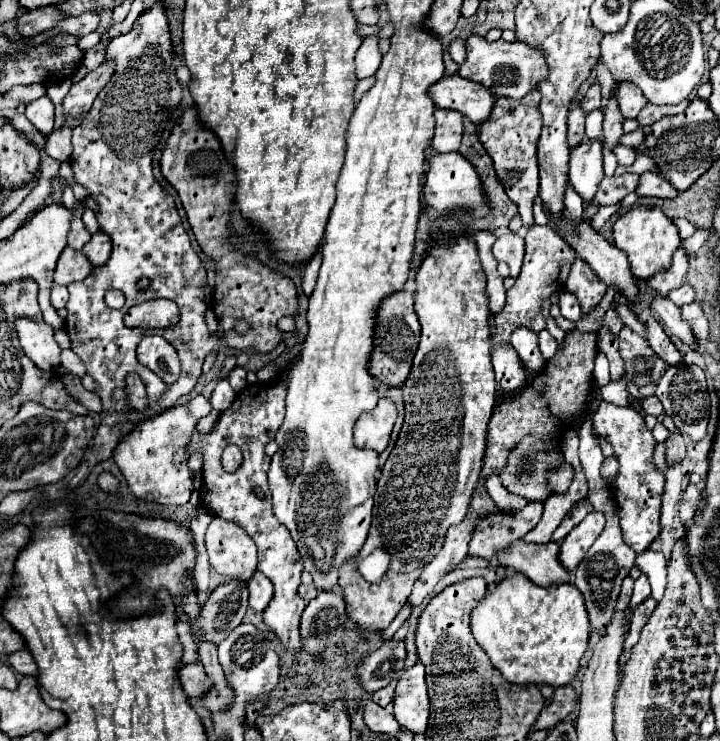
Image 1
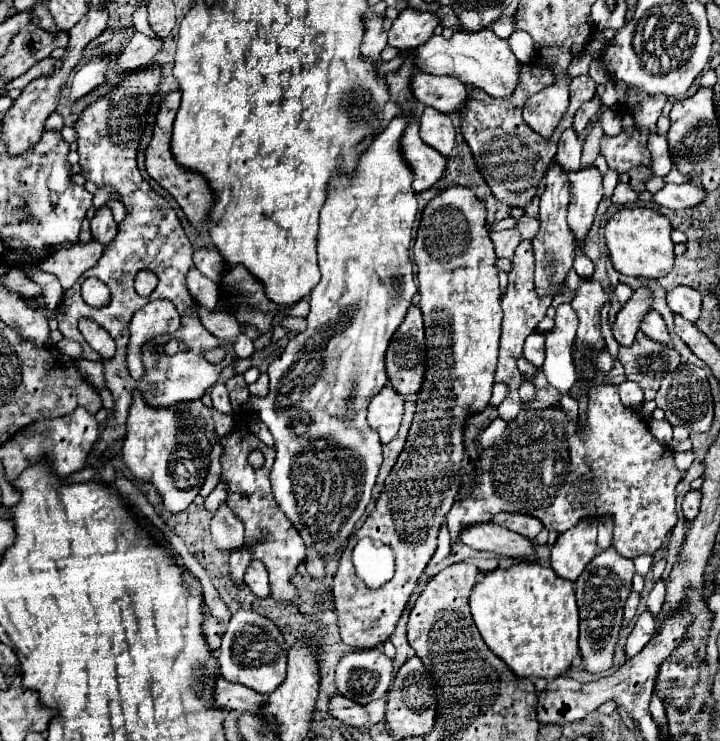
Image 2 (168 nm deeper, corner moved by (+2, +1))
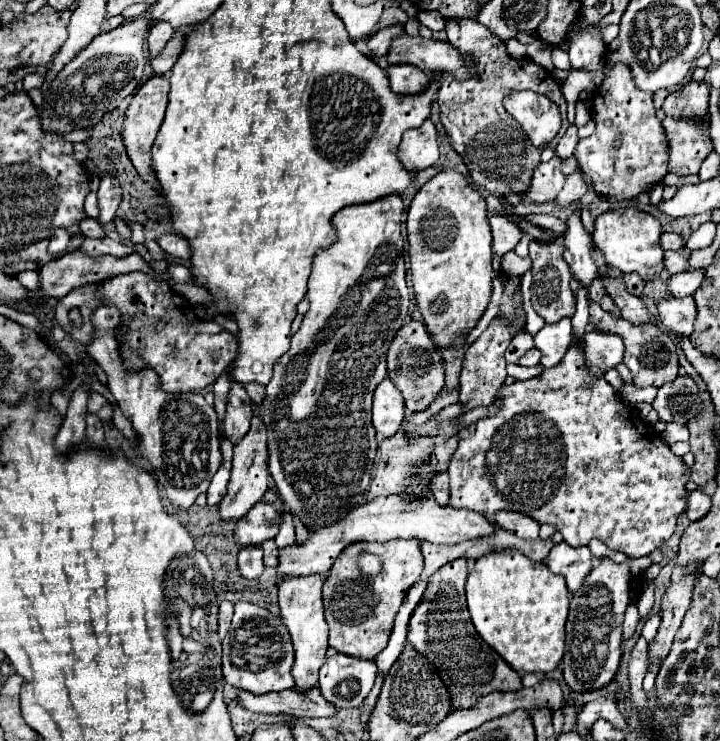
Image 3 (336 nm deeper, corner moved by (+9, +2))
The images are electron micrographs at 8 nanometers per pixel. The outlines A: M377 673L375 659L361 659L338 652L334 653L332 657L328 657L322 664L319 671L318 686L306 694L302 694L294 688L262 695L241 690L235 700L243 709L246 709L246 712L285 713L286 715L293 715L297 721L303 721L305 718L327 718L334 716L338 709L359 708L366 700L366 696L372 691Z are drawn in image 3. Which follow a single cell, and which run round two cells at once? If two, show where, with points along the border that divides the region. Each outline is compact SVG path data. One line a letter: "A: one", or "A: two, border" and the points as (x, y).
A: two, border (318, 686), (320, 693), (337, 709)

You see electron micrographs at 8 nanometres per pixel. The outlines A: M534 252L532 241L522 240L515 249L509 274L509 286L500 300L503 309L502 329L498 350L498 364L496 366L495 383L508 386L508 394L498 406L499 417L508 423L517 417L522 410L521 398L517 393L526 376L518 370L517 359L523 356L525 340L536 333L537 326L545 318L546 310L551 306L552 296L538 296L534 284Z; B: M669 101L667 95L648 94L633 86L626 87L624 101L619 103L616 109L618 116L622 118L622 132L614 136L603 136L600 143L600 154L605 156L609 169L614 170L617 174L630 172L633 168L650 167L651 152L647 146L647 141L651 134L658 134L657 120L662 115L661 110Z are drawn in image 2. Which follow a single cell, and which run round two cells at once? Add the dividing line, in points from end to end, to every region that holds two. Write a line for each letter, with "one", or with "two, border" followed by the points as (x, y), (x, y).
A: one
B: one

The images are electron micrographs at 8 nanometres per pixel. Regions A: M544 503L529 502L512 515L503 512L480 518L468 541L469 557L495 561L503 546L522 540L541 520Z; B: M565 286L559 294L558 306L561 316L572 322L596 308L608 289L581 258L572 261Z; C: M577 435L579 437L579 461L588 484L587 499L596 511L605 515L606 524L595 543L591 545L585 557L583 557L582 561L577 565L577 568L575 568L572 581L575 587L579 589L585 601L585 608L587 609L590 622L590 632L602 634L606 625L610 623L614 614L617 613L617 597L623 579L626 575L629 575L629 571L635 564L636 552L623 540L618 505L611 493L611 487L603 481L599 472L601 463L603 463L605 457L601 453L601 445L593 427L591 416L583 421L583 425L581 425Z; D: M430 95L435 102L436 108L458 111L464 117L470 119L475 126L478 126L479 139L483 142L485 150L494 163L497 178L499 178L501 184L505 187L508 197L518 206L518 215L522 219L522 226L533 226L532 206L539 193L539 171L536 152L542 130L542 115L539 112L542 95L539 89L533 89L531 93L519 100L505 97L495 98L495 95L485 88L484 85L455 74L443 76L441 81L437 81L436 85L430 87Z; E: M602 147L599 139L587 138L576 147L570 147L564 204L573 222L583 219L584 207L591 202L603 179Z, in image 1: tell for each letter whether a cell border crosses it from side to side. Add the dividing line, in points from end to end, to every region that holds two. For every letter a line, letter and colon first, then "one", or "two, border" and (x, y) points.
A: one
B: two, border (565, 289), (568, 289), (576, 296), (583, 314)
C: one
D: two, border (497, 98), (488, 117), (477, 125)
E: two, border (569, 180), (569, 184), (585, 204)

